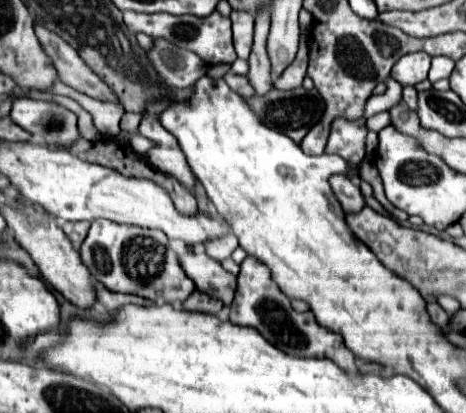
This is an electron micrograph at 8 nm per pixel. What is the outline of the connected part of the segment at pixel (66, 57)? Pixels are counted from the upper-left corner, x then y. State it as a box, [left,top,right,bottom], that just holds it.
[34,23,118,103]

